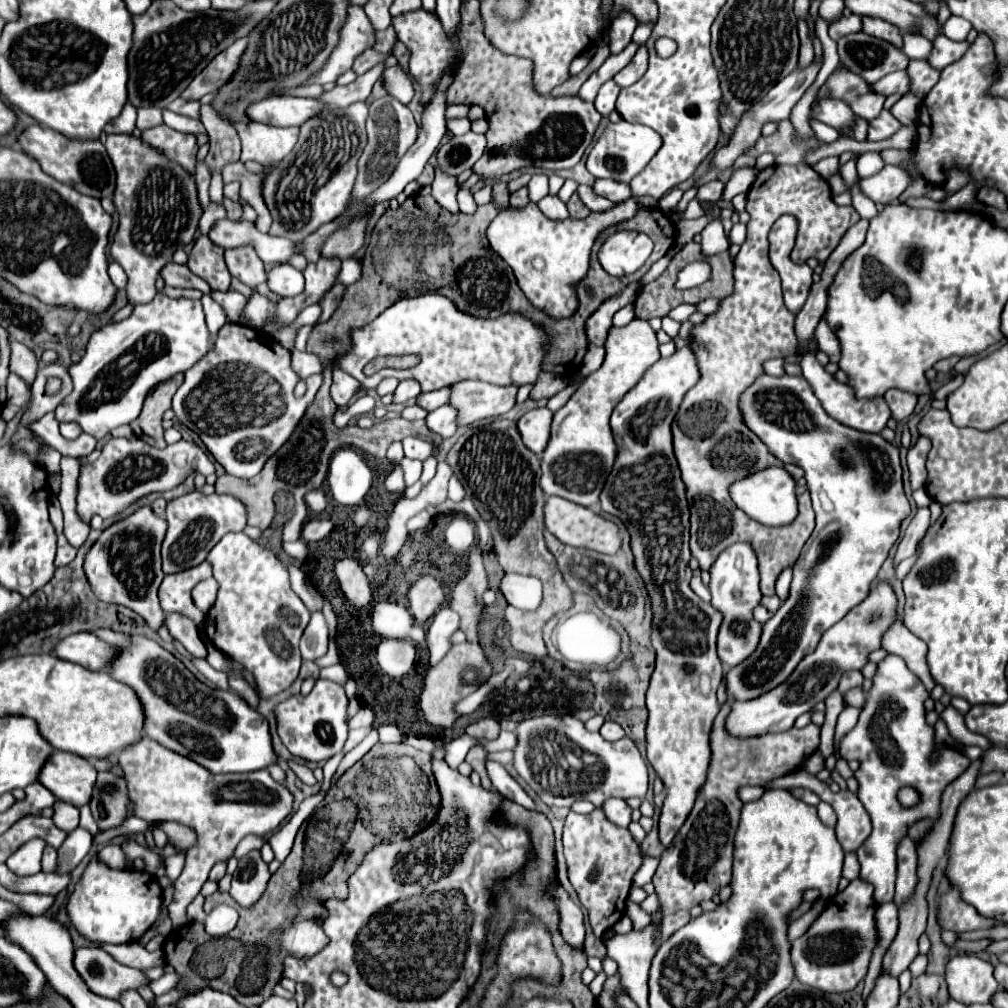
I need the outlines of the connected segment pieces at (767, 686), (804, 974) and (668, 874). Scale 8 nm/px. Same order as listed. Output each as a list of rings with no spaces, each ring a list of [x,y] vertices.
[[[764,374],[764,378],[756,380],[756,386],[744,392],[740,406],[744,406],[748,428],[758,434],[768,450],[772,450],[772,454],[776,454],[776,458],[780,458],[784,464],[798,464],[806,472],[816,520],[828,522],[814,538],[810,536],[804,544],[804,550],[794,564],[790,594],[778,612],[764,624],[756,652],[726,674],[728,694],[732,694],[736,700],[750,700],[784,682],[784,678],[788,678],[788,674],[792,674],[792,670],[798,666],[798,662],[816,648],[820,634],[844,618],[848,610],[852,610],[868,596],[870,584],[876,580],[882,562],[888,558],[890,548],[900,538],[900,526],[910,514],[910,502],[902,486],[898,448],[884,440],[882,434],[866,434],[830,418],[820,406],[820,400],[812,394],[812,388],[808,388],[808,382],[804,382],[804,376],[776,378]]]
[[[852,880],[848,888],[832,896],[826,904],[826,910],[812,922],[804,936],[792,944],[792,964],[796,978],[812,988],[824,992],[848,992],[864,980],[872,950],[878,946],[878,928],[876,928],[876,910],[874,888],[866,880]]]
[[[734,698],[722,704],[714,726],[712,726],[712,762],[708,770],[708,780],[702,786],[696,804],[678,830],[674,844],[662,852],[660,866],[654,876],[656,896],[664,906],[662,938],[670,938],[676,930],[690,922],[690,910],[706,900],[720,894],[720,888],[732,882],[734,864],[734,836],[740,822],[742,800],[738,790],[742,786],[762,786],[766,788],[772,780],[796,772],[804,762],[818,750],[820,726],[808,724],[806,728],[790,728],[780,734],[762,734],[752,738],[732,736],[726,730],[726,718]]]

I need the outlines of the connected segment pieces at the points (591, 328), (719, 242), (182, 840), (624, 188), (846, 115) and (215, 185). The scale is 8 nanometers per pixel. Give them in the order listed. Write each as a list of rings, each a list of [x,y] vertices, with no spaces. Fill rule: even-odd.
[[[634,282],[632,286],[628,286],[628,288],[626,288],[622,294],[618,294],[616,298],[610,298],[608,302],[604,302],[604,304],[594,312],[594,316],[590,316],[590,318],[586,320],[588,344],[604,346],[606,336],[608,336],[608,330],[610,330],[610,326],[612,326],[612,316],[614,316],[614,312],[618,312],[622,306],[634,302],[638,290],[640,290],[640,282]]]
[[[710,222],[704,230],[702,230],[702,252],[706,256],[718,254],[728,250],[728,240],[724,236],[722,224],[720,222]]]
[[[154,822],[154,824],[150,824],[150,828],[162,828],[168,834],[170,844],[174,844],[174,846],[194,846],[198,840],[196,830],[190,826],[184,826],[180,822]]]
[[[596,180],[592,184],[592,190],[598,196],[604,196],[604,198],[614,200],[614,202],[624,202],[632,196],[628,190],[628,184],[620,184],[620,182],[612,182],[612,180]]]
[[[830,96],[820,98],[812,104],[812,116],[836,130],[844,126],[850,126],[850,128],[854,126],[854,112],[844,102],[834,100]]]
[[[212,170],[212,179],[210,183],[210,199],[212,204],[224,204],[223,193],[224,181],[220,177],[220,170]]]

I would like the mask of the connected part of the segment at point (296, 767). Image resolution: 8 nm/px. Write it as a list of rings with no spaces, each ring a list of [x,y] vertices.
[[[292,762],[292,770],[298,774],[298,778],[300,778],[304,784],[308,784],[308,786],[318,784],[318,780],[314,778],[314,774],[312,774],[312,770],[310,770],[310,768],[300,766],[300,764],[294,764],[294,762]]]

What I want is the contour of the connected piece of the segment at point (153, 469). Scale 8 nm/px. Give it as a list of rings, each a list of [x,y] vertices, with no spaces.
[[[110,438],[100,458],[80,470],[80,490],[76,498],[78,514],[84,522],[90,522],[94,514],[100,514],[102,518],[116,516],[140,496],[172,490],[182,484],[190,474],[198,472],[202,476],[210,476],[216,474],[216,466],[196,442],[180,440],[166,446],[164,450],[158,450],[140,438]]]

